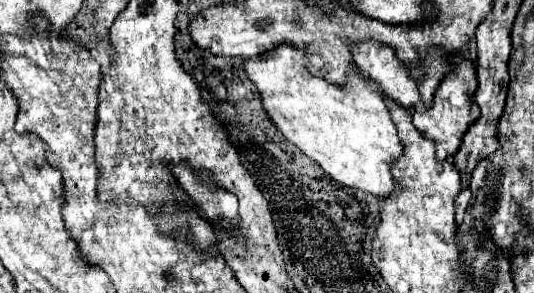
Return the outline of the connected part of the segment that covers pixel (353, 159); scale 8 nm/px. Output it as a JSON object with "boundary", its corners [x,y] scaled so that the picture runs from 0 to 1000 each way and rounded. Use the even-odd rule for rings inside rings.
{"boundary":[[[519,154],[511,174],[496,188],[463,201],[459,249],[466,276],[478,290],[500,399],[515,420],[530,468],[552,502],[560,502],[560,515],[571,522],[579,543],[586,543],[612,597],[620,597],[646,638],[676,645],[706,672],[725,672],[736,652],[732,556],[751,536],[751,481],[743,468],[743,440],[732,413],[728,372],[713,317],[691,270],[676,263],[672,249],[661,249],[654,256],[650,290],[620,290],[605,263],[586,256],[571,229],[571,181],[549,167],[545,154]]]}

